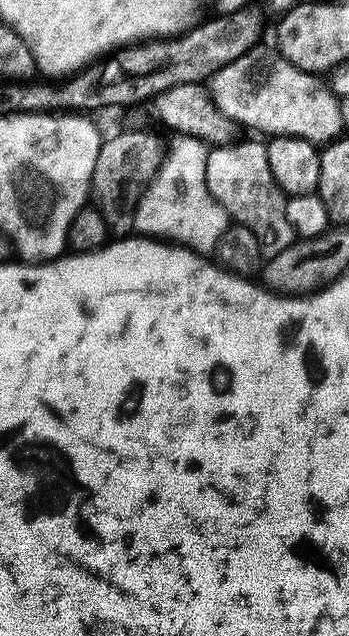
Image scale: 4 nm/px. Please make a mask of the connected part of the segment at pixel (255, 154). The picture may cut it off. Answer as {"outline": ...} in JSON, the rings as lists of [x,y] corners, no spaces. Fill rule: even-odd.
{"outline":[[[242,142],[217,146],[209,149],[206,160],[206,188],[218,204],[227,212],[229,219],[237,226],[250,228],[258,239],[258,248],[262,248],[265,259],[278,256],[278,252],[286,252],[293,242],[297,241],[296,229],[290,224],[290,216],[286,216],[288,198],[278,188],[274,174],[270,172],[267,145],[260,142]]]}

